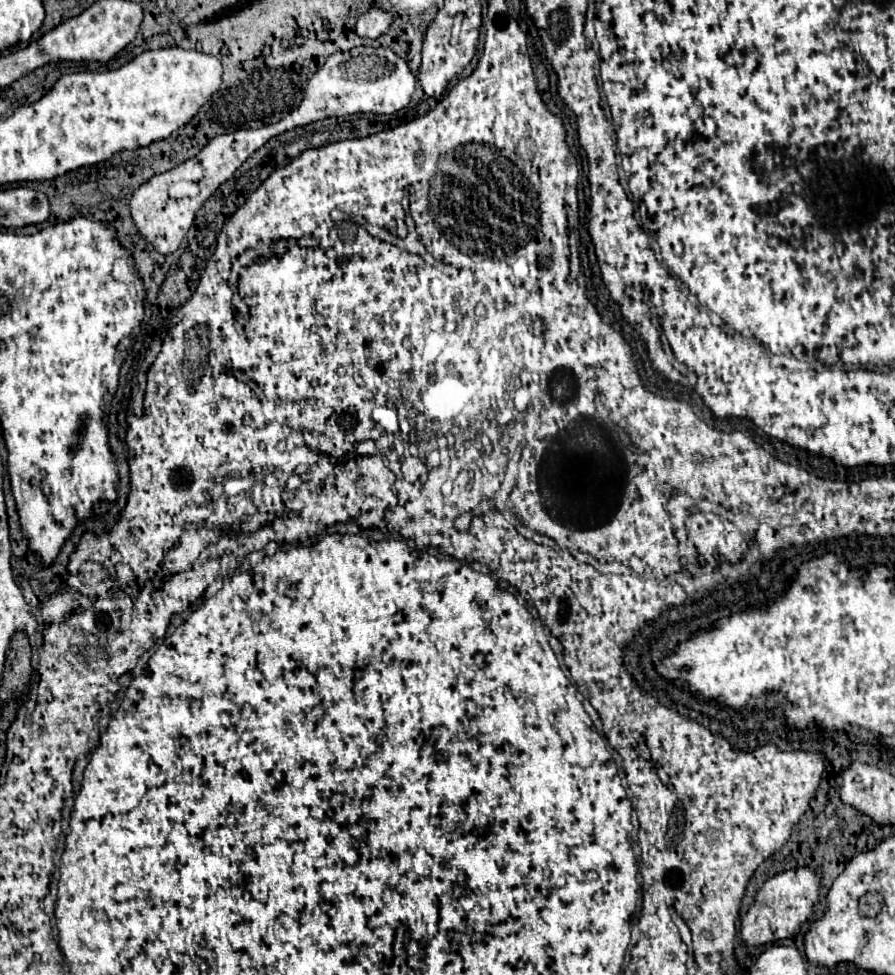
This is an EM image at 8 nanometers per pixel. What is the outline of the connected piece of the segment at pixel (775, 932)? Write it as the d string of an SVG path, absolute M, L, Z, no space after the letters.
M795 868L795 870L787 870L787 872L781 872L773 878L769 878L761 886L761 890L755 894L753 906L747 910L747 914L741 920L743 944L745 946L765 946L765 944L773 944L773 942L793 936L799 930L799 926L813 914L813 904L817 900L817 894L819 894L819 876L815 872L811 872L809 868Z

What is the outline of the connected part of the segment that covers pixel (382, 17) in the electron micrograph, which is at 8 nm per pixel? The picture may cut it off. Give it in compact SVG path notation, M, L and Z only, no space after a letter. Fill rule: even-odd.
M371 10L357 20L357 34L361 38L379 38L391 24L391 16L383 10Z

